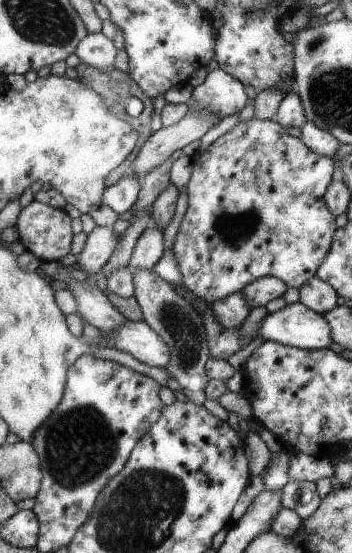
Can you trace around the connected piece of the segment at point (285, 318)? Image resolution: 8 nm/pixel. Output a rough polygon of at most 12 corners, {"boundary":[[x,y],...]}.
{"boundary":[[300,301],[268,313],[253,338],[308,350],[334,341]]}

